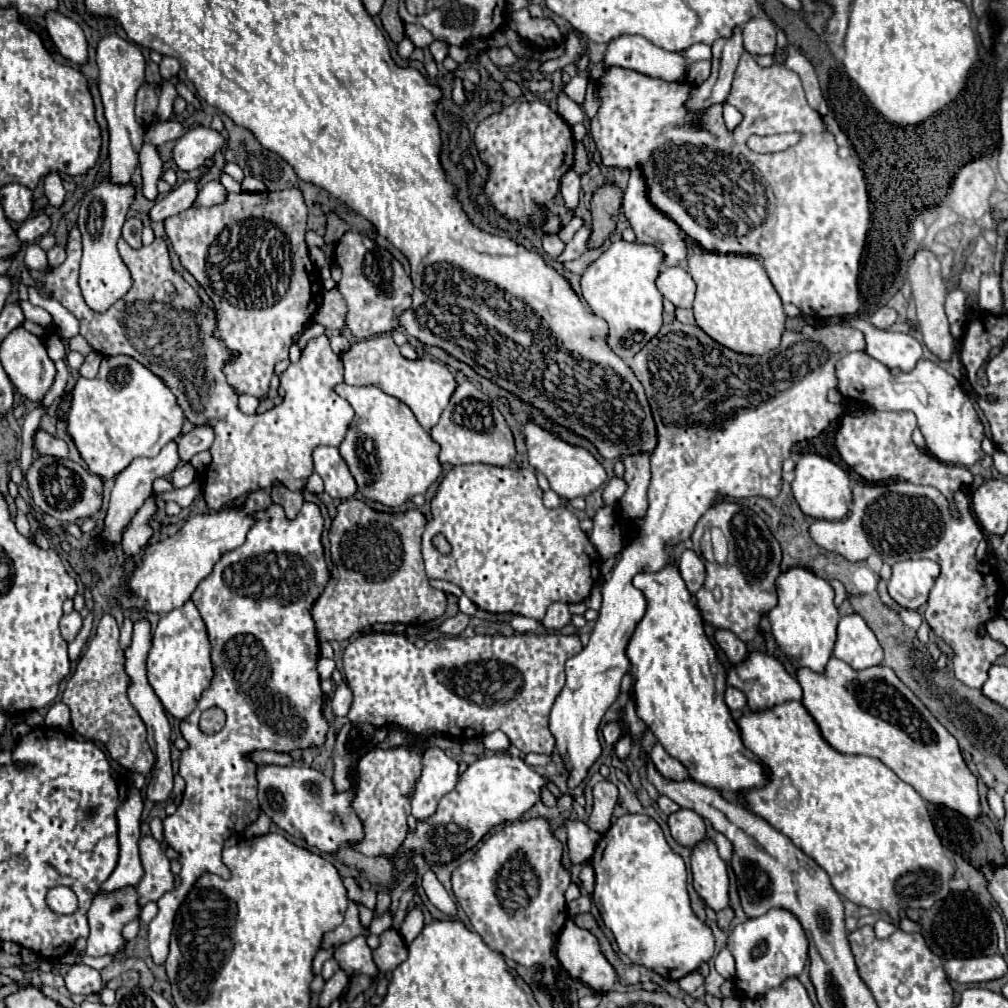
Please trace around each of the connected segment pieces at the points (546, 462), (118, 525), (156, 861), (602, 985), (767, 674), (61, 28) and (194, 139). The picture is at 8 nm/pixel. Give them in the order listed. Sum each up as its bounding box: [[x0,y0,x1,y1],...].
[[525,424,607,500],[101,442,179,542],[137,836,175,908],[557,920,617,992],[727,650,803,712],[45,12,87,64],[171,126,223,172]]

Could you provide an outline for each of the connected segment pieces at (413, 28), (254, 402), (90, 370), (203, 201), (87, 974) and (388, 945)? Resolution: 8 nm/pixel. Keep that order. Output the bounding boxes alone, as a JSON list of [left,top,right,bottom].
[[405,24,435,48],[239,396,259,414],[79,352,101,378],[193,180,227,206],[63,966,101,996],[373,928,407,974]]

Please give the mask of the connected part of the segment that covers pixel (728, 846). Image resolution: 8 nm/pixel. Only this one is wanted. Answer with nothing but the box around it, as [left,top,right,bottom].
[704,821,733,863]

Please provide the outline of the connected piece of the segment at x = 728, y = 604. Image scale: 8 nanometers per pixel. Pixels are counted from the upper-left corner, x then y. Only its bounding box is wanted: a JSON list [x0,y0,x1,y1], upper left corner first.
[691,502,781,644]

